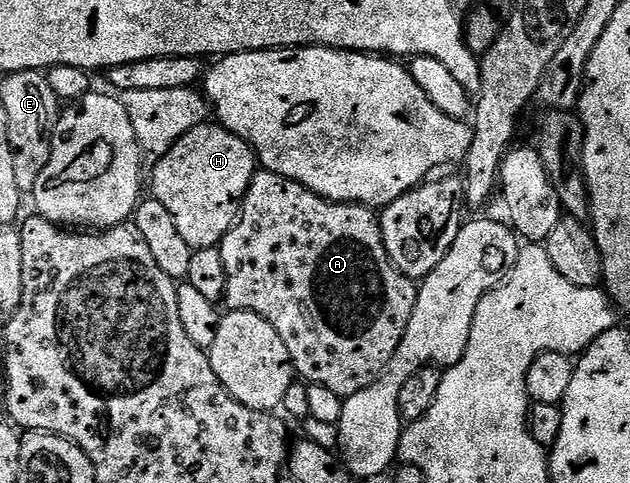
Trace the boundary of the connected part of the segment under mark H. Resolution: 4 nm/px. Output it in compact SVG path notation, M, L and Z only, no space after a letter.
M205 124L196 126L182 140L178 140L155 163L152 170L151 197L157 198L174 216L174 225L178 232L186 239L193 250L219 247L220 241L230 232L230 228L240 217L240 207L244 205L244 197L248 195L250 182L258 169L256 151L249 148L238 136L234 136L224 126L219 124Z

